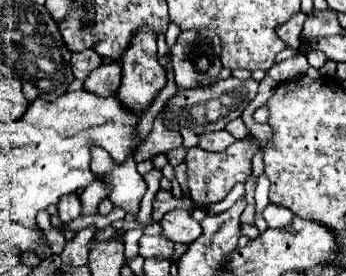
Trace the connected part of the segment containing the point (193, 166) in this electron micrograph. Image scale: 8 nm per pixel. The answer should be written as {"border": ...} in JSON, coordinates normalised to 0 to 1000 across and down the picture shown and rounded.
{"border":[[[694,504],[688,518],[671,518],[653,547],[642,554],[601,554],[578,533],[555,533],[543,540],[538,562],[538,591],[543,591],[543,670],[549,670],[549,714],[572,736],[572,743],[613,743],[642,728],[665,685],[688,663],[688,656],[711,656],[711,641],[728,627],[728,569],[746,547],[751,518],[746,511],[723,511],[723,504]]]}

